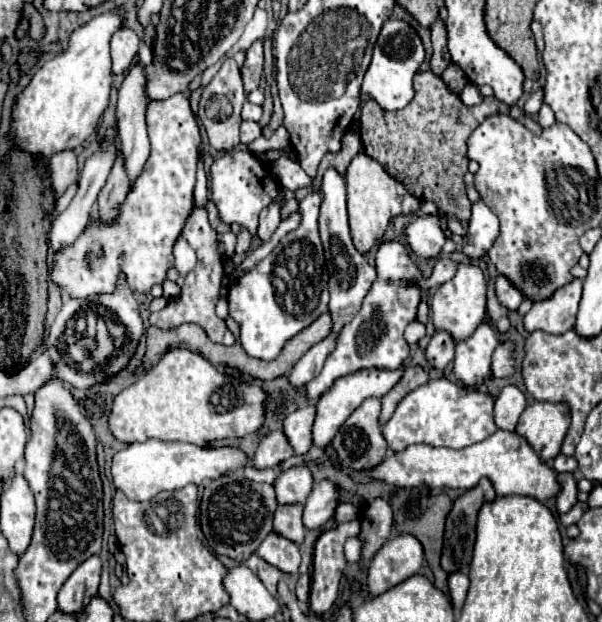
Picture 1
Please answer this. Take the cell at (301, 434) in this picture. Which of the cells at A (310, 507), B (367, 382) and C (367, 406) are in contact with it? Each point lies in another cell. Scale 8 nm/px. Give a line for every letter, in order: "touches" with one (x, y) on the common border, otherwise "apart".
A: apart
B: touches (312, 424)
C: apart

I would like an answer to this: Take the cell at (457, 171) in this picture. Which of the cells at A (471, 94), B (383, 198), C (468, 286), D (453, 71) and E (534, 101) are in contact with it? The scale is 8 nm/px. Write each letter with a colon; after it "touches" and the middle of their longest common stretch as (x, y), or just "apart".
A: touches (469, 106)
B: touches (391, 176)
C: apart
D: touches (448, 87)
E: touches (525, 112)

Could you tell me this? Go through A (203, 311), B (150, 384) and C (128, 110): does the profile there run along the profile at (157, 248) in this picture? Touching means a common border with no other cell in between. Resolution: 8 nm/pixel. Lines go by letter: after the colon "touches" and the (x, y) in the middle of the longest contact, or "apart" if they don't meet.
A: touches (186, 220)
B: apart
C: touches (149, 146)

